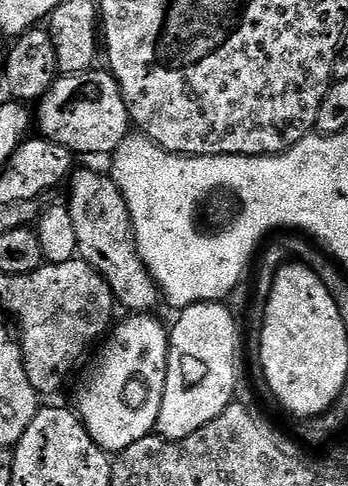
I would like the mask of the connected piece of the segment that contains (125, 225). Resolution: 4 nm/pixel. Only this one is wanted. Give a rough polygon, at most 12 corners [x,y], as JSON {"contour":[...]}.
{"contour":[[80,167],[77,256],[131,314],[161,304],[110,175]]}

